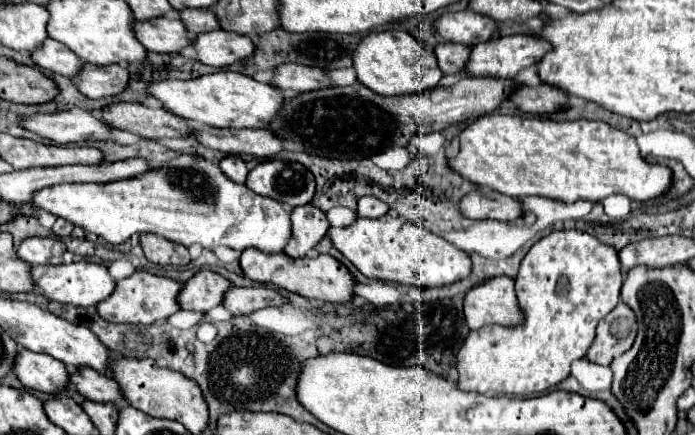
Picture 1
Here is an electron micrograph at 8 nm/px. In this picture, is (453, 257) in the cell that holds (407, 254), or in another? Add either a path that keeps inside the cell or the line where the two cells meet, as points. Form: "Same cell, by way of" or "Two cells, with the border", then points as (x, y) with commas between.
Same cell, by way of (434, 257)

